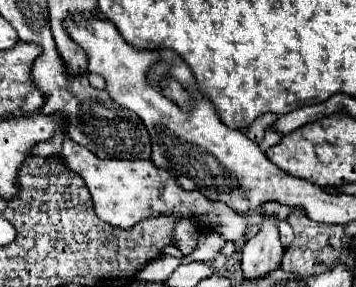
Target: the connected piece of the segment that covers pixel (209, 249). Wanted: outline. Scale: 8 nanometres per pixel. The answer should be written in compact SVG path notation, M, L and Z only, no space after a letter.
M203 231L199 235L199 241L197 241L195 251L189 257L185 257L185 259L187 259L187 263L189 261L211 261L211 259L217 257L217 253L219 253L219 249L223 245L225 245L225 241L219 239L219 235L209 233L209 231Z

